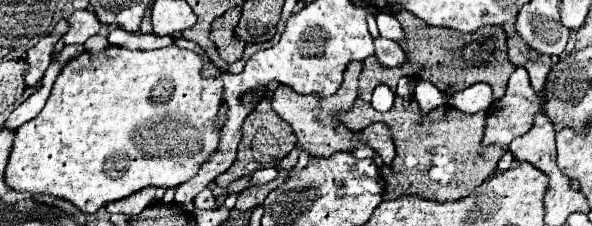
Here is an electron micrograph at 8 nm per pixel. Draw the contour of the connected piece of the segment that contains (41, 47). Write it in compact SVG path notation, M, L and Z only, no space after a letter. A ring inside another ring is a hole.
M59 21L51 35L45 35L33 49L27 51L25 61L29 63L29 69L23 75L27 87L35 87L43 79L43 75L45 75L49 63L51 63L51 55L53 55L55 43L67 33L67 29L69 29L67 21Z

